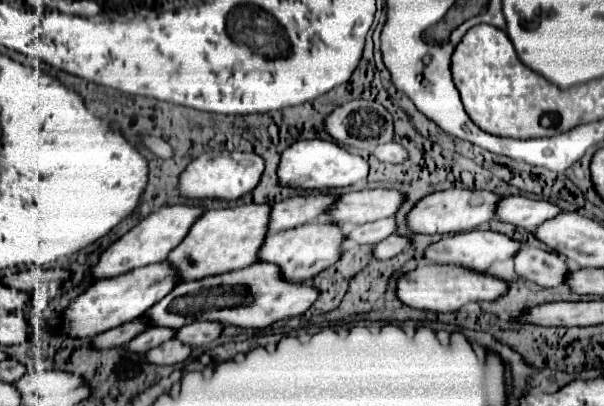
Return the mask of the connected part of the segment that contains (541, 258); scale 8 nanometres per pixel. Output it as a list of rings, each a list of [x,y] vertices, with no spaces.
[[[524,244],[518,254],[514,254],[514,270],[522,280],[542,288],[554,288],[564,284],[568,266],[556,252],[530,248]]]

